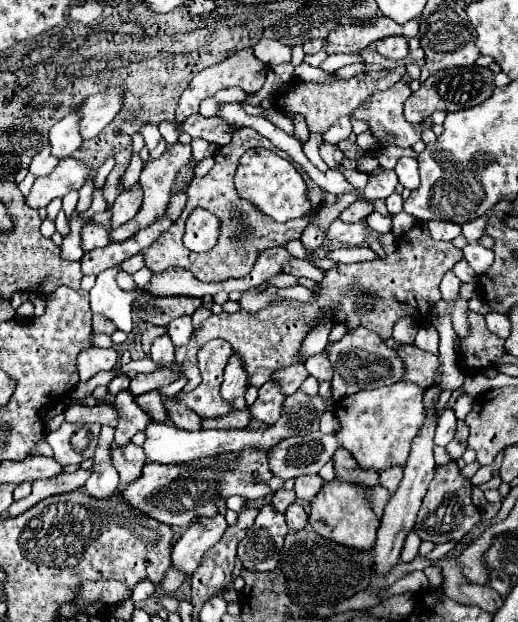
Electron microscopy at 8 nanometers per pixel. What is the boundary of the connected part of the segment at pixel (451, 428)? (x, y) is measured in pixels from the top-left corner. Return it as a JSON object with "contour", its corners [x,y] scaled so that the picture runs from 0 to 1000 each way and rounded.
{"contour":[[[859,661],[851,670],[847,670],[847,683],[844,683],[844,693],[840,693],[840,709],[871,709],[875,699],[878,699],[878,664],[875,661]]]}

